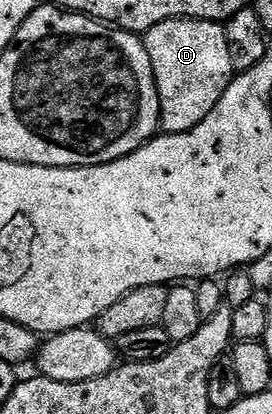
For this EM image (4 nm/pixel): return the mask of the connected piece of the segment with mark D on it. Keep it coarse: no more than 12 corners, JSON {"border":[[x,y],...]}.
{"border":[[166,20],[142,37],[164,133],[188,132],[236,75],[227,30]]}

